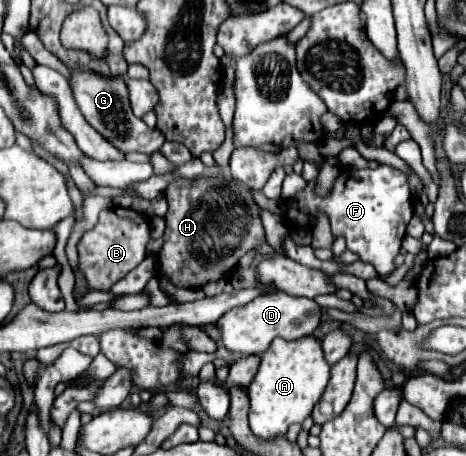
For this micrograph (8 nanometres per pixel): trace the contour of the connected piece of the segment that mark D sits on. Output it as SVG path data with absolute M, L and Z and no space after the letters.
M282 291L272 295L260 295L242 307L230 309L226 315L222 315L222 319L218 319L216 323L216 327L220 329L218 345L226 347L232 353L262 355L270 347L272 339L276 337L294 341L310 335L318 327L320 317L322 317L322 309L312 299L292 297Z

